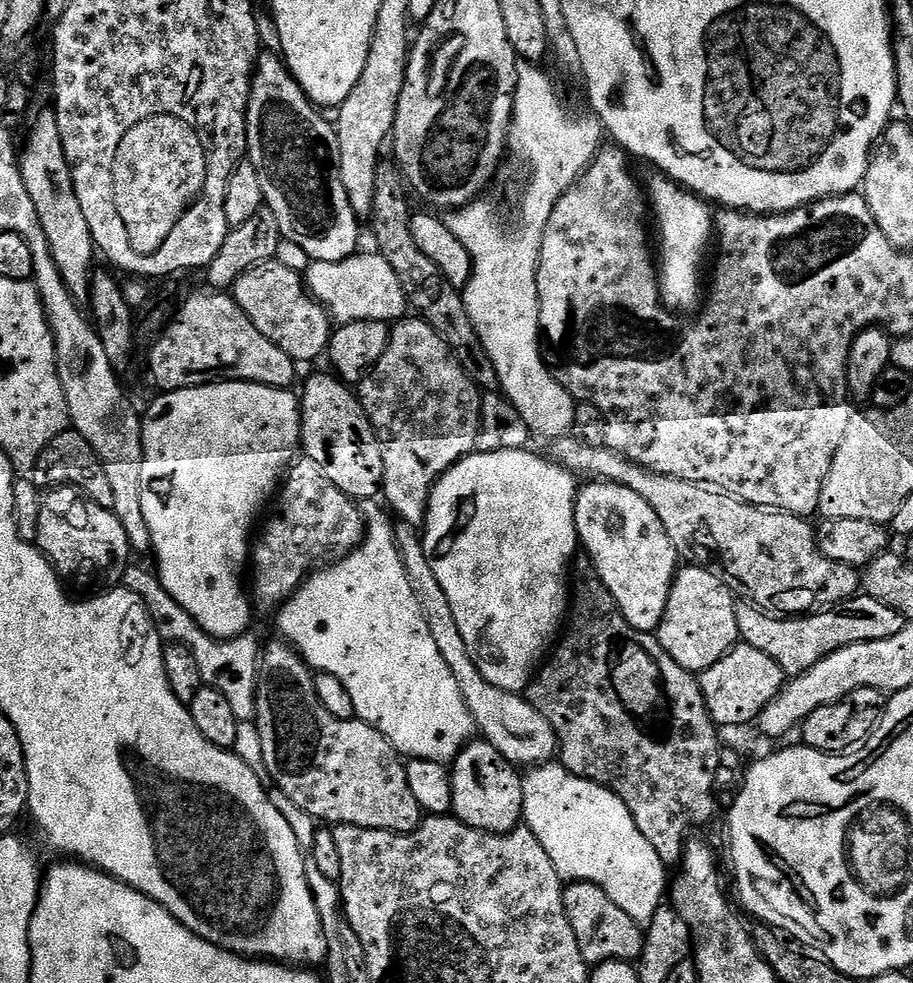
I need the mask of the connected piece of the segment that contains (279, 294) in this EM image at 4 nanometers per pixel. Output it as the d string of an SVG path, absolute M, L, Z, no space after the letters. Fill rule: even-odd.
M276 259L267 260L246 270L232 284L230 295L258 331L270 338L270 342L274 342L274 346L295 360L297 365L304 366L307 360L316 360L319 356L321 359L334 328L324 307L308 291L301 273L282 266Z

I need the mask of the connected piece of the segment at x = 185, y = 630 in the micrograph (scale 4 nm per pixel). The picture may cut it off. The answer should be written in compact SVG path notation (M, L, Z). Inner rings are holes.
M129 566L124 572L123 587L142 598L150 618L156 623L161 641L181 644L190 650L190 654L194 654L204 687L219 690L230 701L234 718L238 718L241 724L253 723L256 719L256 691L260 685L261 641L256 641L252 634L235 636L229 640L219 640L206 634L206 630L202 630L202 626L198 626L198 622L194 622L194 618L186 614L186 610L182 610L174 598L170 598L170 594L166 594L159 575L151 567L148 568Z

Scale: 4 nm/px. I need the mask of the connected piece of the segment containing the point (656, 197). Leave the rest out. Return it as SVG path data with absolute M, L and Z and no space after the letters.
M656 174L656 177L652 180L652 185L647 185L646 188L646 196L647 199L650 201L650 216L651 219L656 219L656 228L654 224L654 236L660 239L660 252L658 248L658 279L660 282L660 291L662 293L662 299L667 305L669 309L672 310L684 310L680 308L692 308L695 309L697 307L698 301L701 299L702 296L702 284L700 288L700 267L704 264L704 251L708 248L708 243L711 245L714 240L714 216L713 213L710 211L708 213L709 205L705 203L701 197L697 196L695 192L690 192L686 188L681 188L679 184L676 183L674 180L669 180L667 176L663 174Z

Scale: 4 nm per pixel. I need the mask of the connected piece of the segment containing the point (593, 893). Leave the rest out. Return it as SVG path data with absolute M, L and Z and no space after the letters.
M577 880L565 887L564 905L566 906L566 918L570 918L570 927L574 929L574 938L578 938L578 950L582 950L582 958L589 966L605 964L611 960L639 961L644 945L644 928L636 924L634 918L630 918L630 914L626 914L618 906L614 906L614 902L610 902L610 894L606 894L606 890L585 880Z

